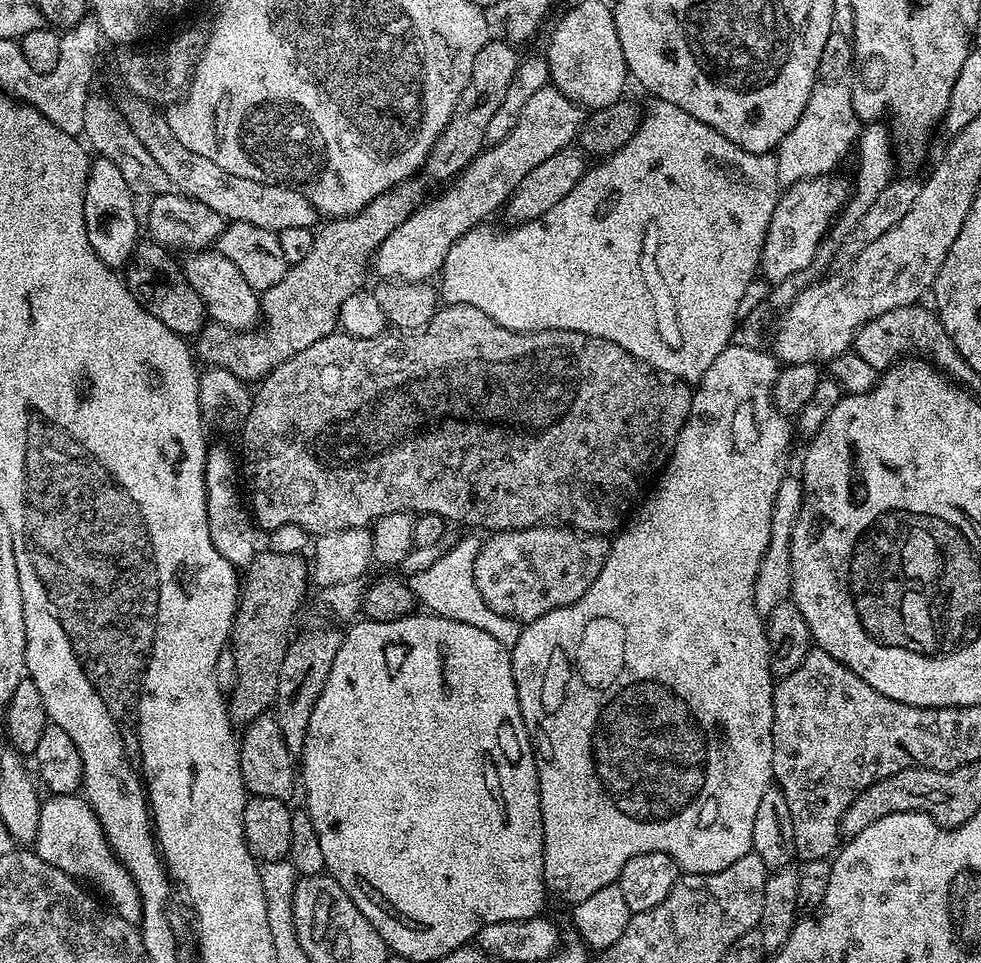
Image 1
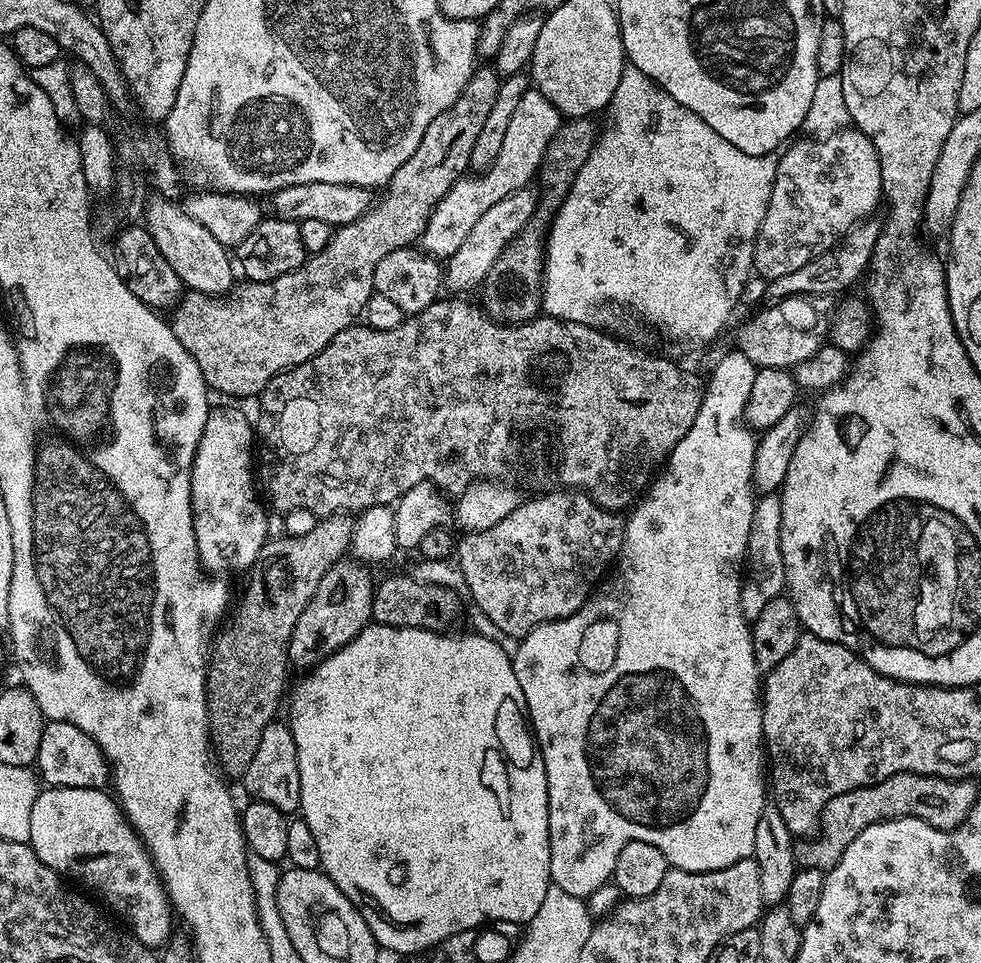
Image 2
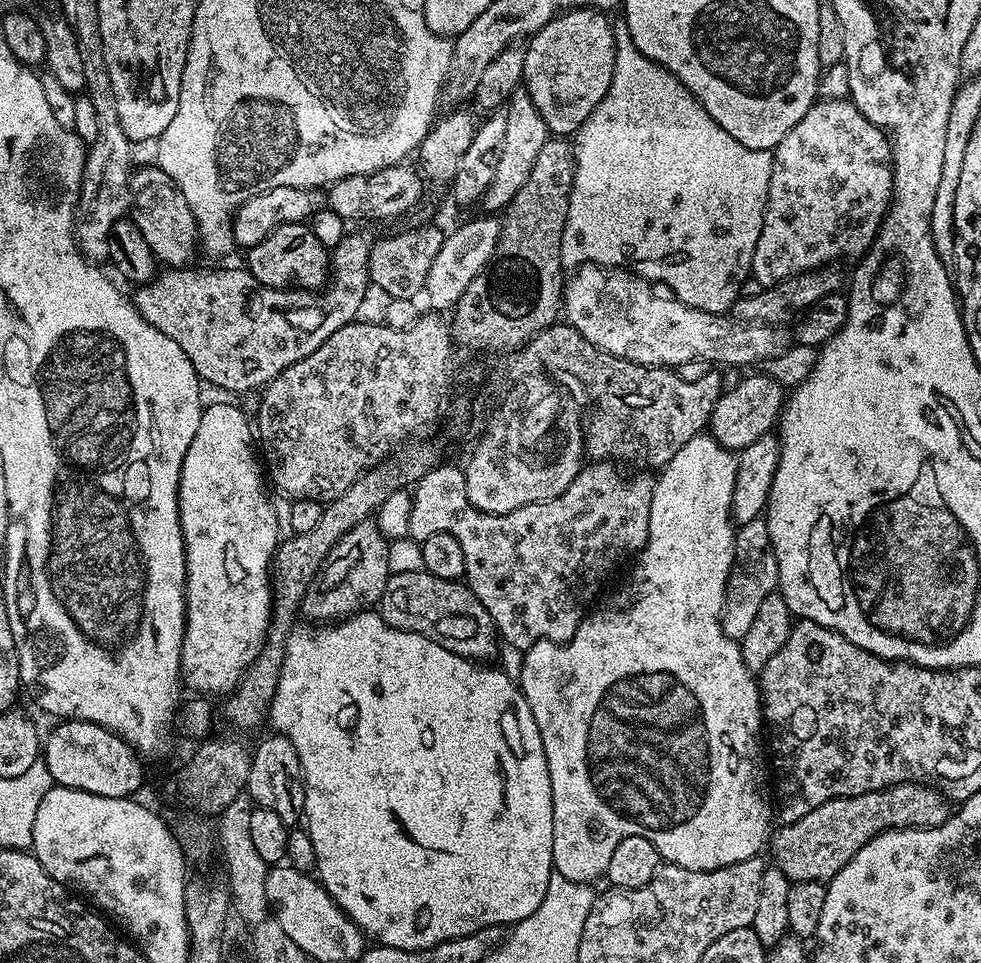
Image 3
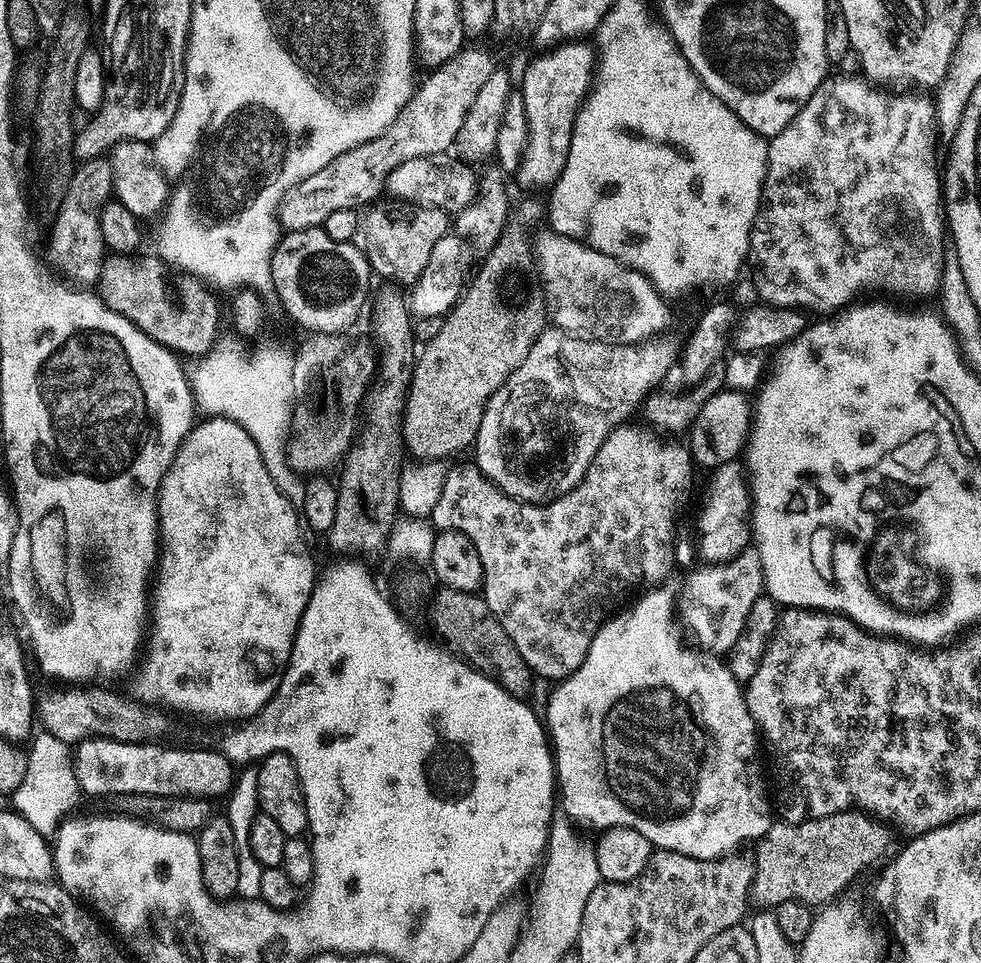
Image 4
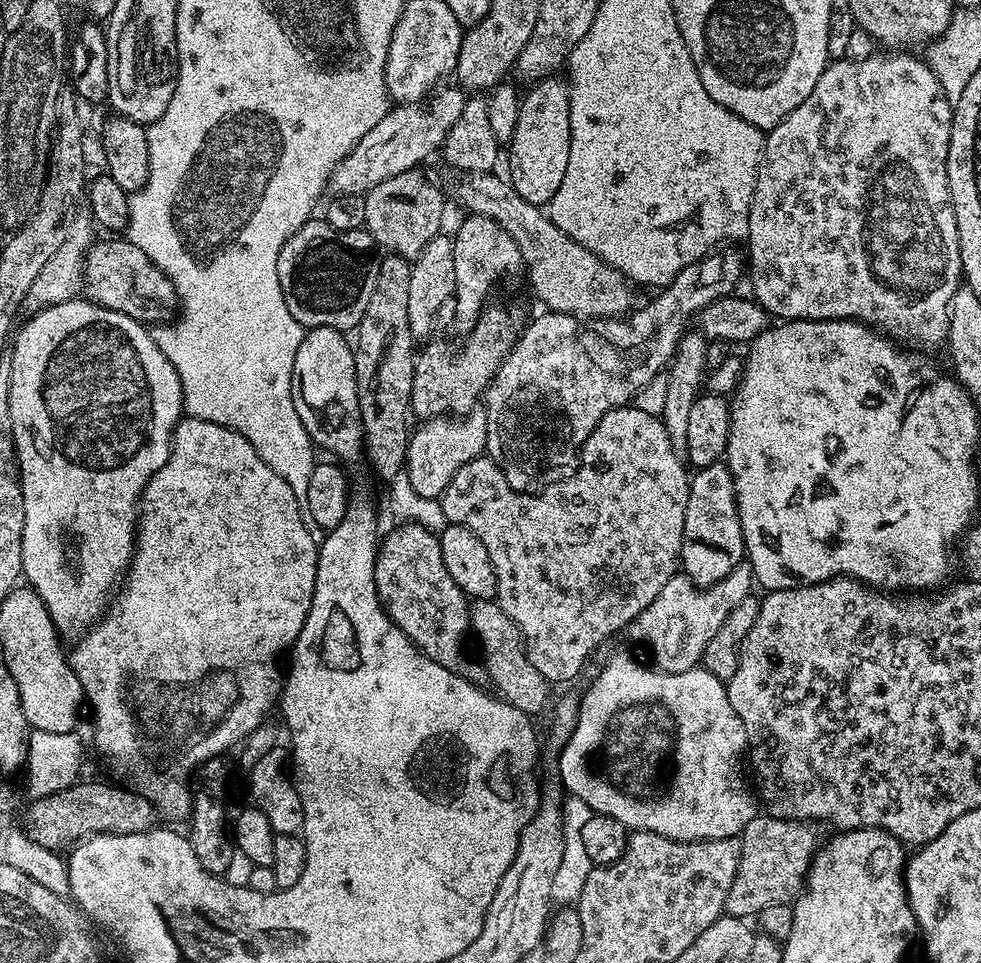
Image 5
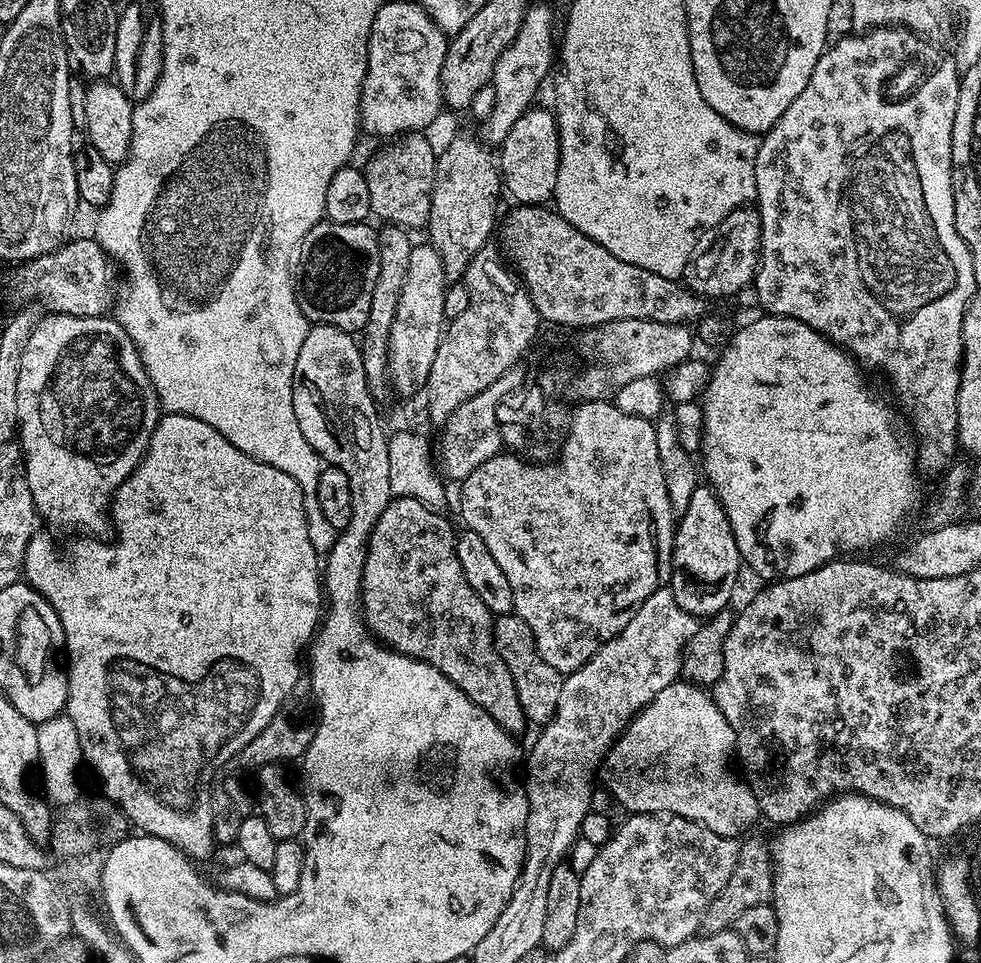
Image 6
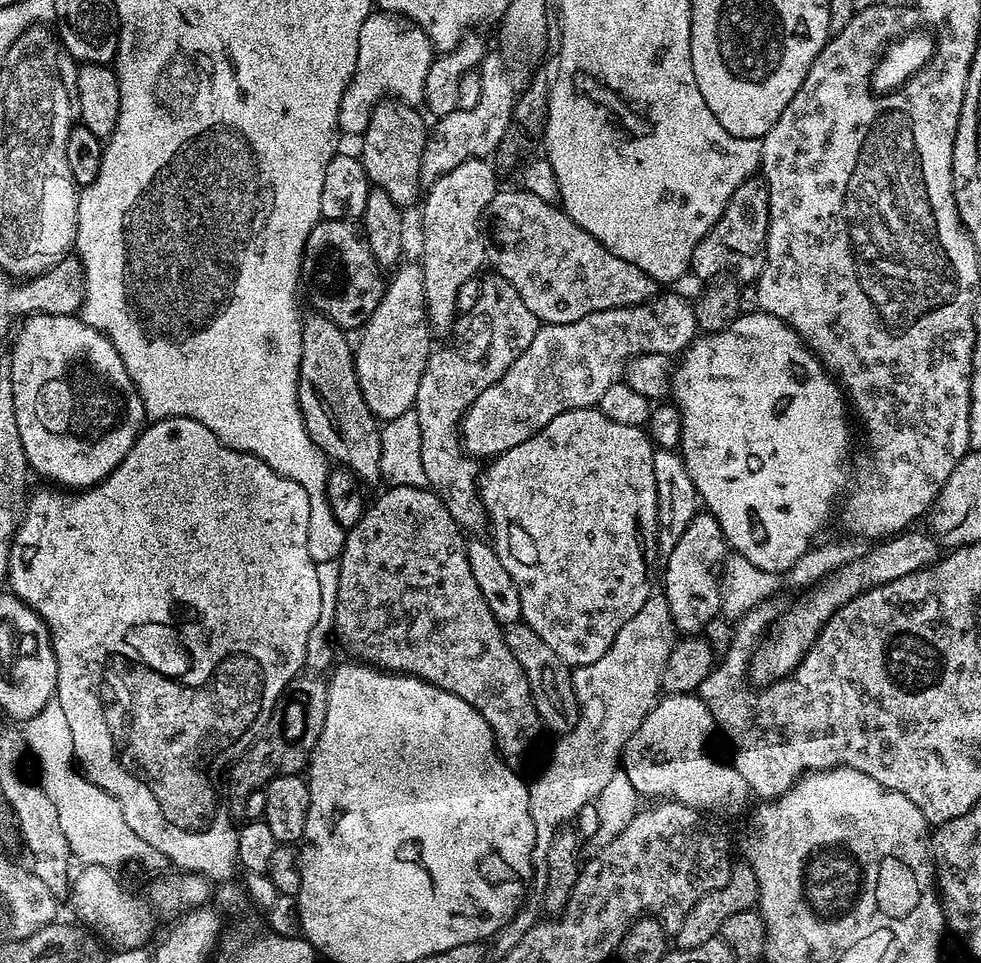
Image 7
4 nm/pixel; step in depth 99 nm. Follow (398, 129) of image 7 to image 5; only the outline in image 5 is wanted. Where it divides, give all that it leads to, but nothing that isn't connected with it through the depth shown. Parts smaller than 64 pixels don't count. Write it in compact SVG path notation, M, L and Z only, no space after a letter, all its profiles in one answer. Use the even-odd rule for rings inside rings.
M420 170L394 174L386 182L378 182L364 196L366 222L364 228L385 253L403 256L411 262L435 236L441 235L444 224L444 192Z

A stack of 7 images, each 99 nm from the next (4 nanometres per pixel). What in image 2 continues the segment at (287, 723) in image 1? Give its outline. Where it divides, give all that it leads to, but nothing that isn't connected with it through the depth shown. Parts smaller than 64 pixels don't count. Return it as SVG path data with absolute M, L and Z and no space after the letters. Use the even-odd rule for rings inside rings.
M337 562L318 582L318 590L314 590L314 598L302 610L298 622L294 626L294 634L288 647L288 663L293 669L311 670L330 658L342 646L346 646L360 631L368 627L372 620L372 597L374 595L374 579L367 572L363 563Z

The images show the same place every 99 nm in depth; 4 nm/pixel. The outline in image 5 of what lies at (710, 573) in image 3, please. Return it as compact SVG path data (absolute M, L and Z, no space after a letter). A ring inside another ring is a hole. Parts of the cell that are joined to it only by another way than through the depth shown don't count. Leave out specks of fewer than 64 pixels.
M616 656L608 661L604 669L596 676L596 681L588 688L584 700L579 701L580 716L576 720L576 729L572 731L571 738L567 744L559 751L560 756L560 776L564 779L563 787L573 792L576 796L581 796L588 804L620 804L618 819L629 829L643 830L645 832L657 832L671 840L683 840L685 842L703 842L705 840L730 840L739 837L744 828L758 814L758 796L748 785L748 780L744 777L746 772L746 749L748 739L746 730L742 726L742 718L730 704L728 689L725 681L719 680L710 674L707 668L697 666L688 668L684 672L666 672L655 666L647 668L644 664L639 664L632 656Z

